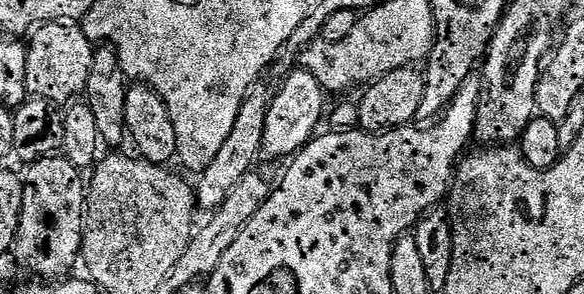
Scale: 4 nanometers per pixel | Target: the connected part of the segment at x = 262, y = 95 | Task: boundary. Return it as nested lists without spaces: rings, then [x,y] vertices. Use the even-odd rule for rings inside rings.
[[[259,77],[250,85],[246,97],[237,109],[230,136],[227,137],[208,169],[200,173],[195,180],[197,206],[201,210],[211,211],[218,207],[233,183],[255,166],[273,91],[273,84],[270,85],[264,77]]]

